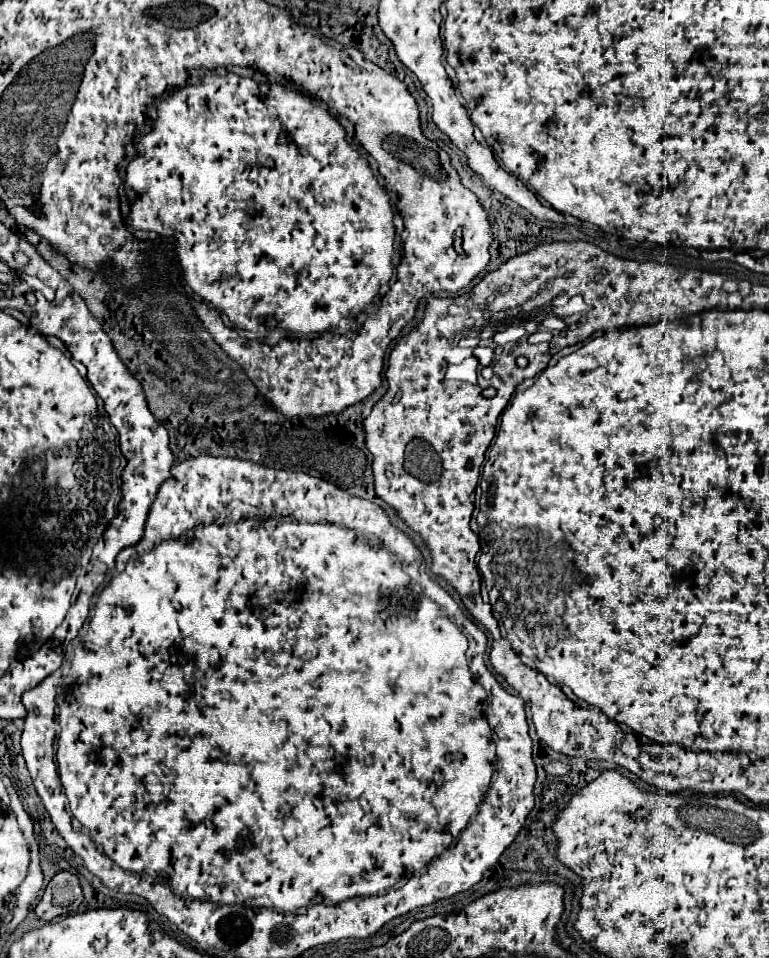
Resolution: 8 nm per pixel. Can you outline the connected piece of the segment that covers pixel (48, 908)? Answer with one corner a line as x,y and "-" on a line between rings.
61,871
49,881
43,897
33,907
33,911
39,919
53,921
55,917
75,913
79,909
81,901
83,901
83,893
81,893
77,875

